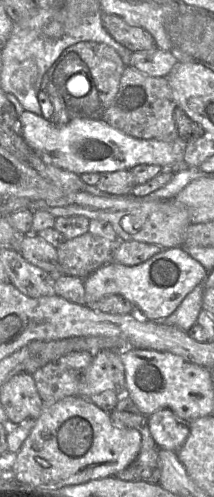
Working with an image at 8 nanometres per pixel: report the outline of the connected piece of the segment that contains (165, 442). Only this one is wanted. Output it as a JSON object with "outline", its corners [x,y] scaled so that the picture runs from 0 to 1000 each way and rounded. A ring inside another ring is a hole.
{"outline":[[[748,823],[692,837],[696,865],[748,903],[822,909],[864,891],[883,849],[794,823]]]}

